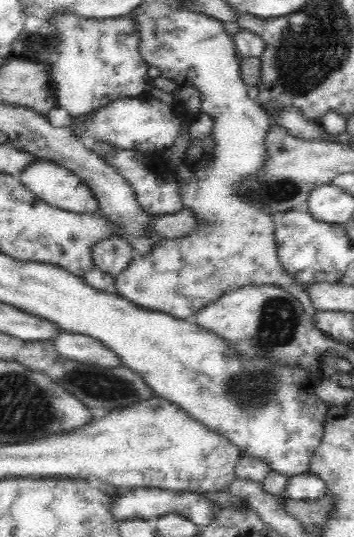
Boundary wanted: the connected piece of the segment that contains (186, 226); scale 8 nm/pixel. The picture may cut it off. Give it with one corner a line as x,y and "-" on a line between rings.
183,209
173,215
154,216
150,221
152,233
156,233
165,239
188,236
197,226
200,226
200,217
188,209

